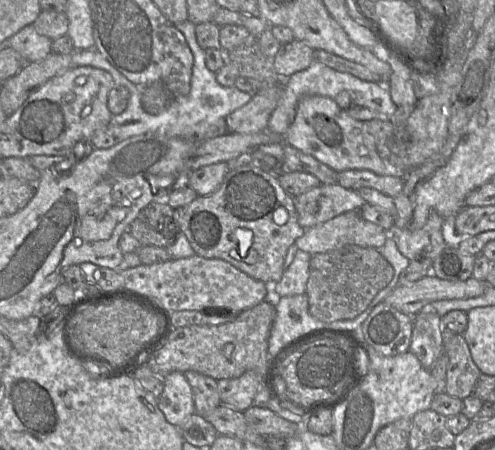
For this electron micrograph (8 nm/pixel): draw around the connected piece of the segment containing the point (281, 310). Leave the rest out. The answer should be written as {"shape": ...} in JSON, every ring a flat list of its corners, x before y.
{"shape":[[306,294,280,297,275,306,276,317,268,341,268,360,274,356,276,364,289,345,317,328,342,328,358,332,375,307,376,303,370,303,364,312,351,320,322,322,310,315]]}

